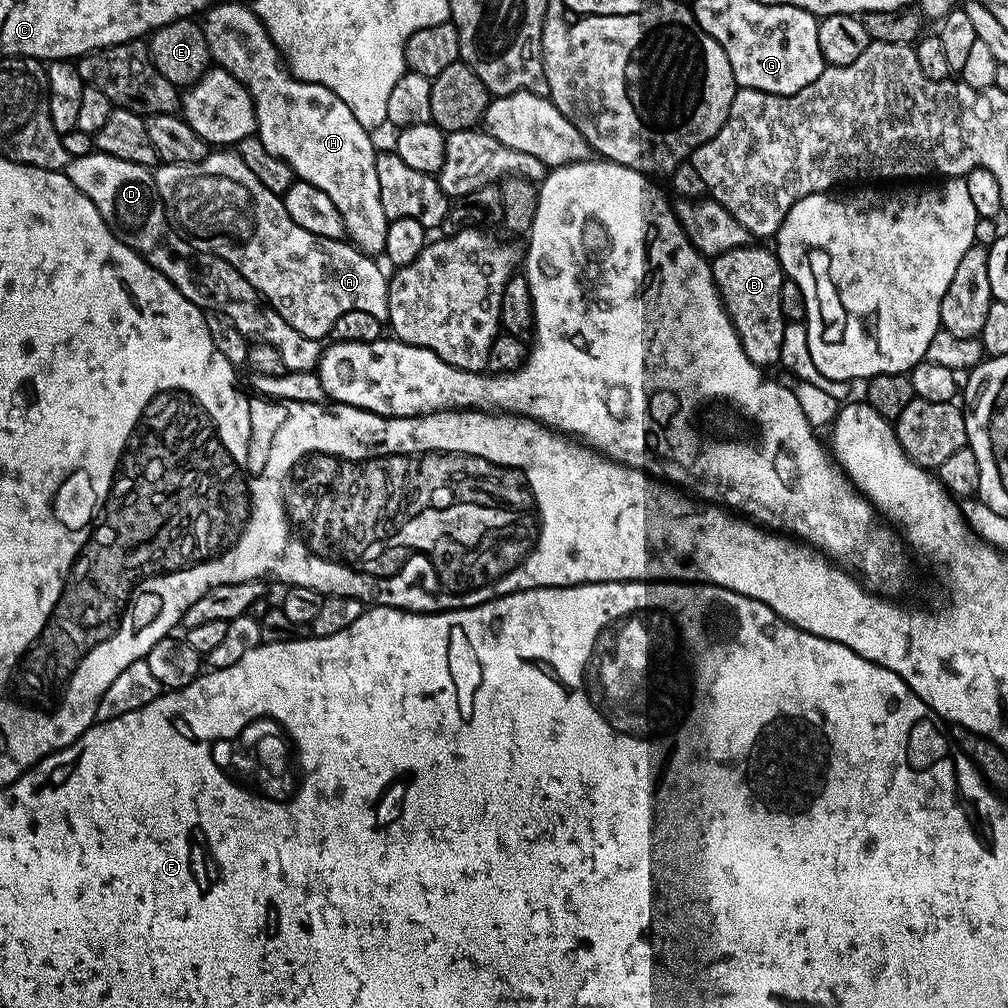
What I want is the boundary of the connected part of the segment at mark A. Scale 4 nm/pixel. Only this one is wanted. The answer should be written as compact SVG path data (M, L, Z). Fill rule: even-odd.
M212 150L206 158L202 158L202 162L161 163L154 175L156 191L164 201L173 225L193 241L205 240L208 243L205 245L230 262L230 266L234 266L234 270L238 270L238 274L242 274L242 278L260 292L260 297L275 312L282 314L294 330L298 330L298 334L323 341L346 310L366 310L366 314L374 314L374 318L387 321L389 277L386 272L384 276L383 270L376 265L377 261L347 239L331 240L310 234L310 230L302 230L302 226L286 214L282 197L274 194L274 190L266 190L258 174L254 174L254 170L250 170L235 151Z

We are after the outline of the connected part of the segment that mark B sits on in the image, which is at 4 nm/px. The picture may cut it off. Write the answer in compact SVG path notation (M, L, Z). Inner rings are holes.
M752 247L726 250L711 257L712 277L720 291L724 308L746 350L746 358L761 366L776 366L780 364L782 334L786 323L782 314L782 282L786 277L784 268L771 247Z

